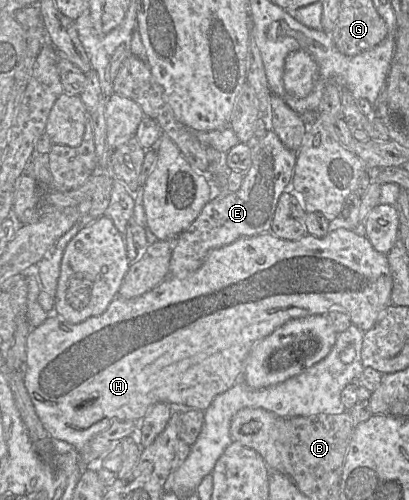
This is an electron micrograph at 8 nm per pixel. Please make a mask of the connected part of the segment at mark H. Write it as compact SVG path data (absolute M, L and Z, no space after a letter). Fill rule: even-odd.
M338 228L318 238L306 234L296 241L277 237L272 232L253 237L245 237L215 249L209 253L202 266L185 278L168 277L157 287L132 299L116 297L99 316L71 324L54 313L38 327L32 328L26 341L26 362L23 375L24 386L42 425L50 436L71 445L76 451L82 450L98 433L106 430L116 421L139 422L153 405L159 402L170 403L175 407L205 411L213 399L243 380L244 365L252 347L262 338L271 334L286 322L311 315L326 315L337 309L348 313L351 323L361 331L370 330L382 310L391 305L393 280L387 254L376 251L366 236L358 236L352 229Z

